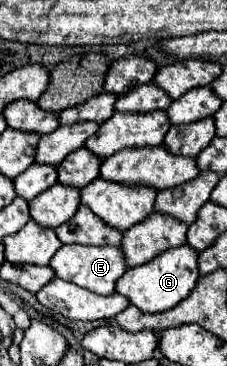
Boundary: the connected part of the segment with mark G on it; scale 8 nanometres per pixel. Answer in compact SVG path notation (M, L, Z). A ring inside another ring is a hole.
M187 245L173 247L169 251L163 251L161 255L157 255L155 259L151 259L145 265L131 267L117 281L117 293L125 295L135 307L139 307L145 313L159 313L159 311L171 309L193 291L193 287L199 279L197 261L199 261L199 253L193 251L193 247L187 247Z

